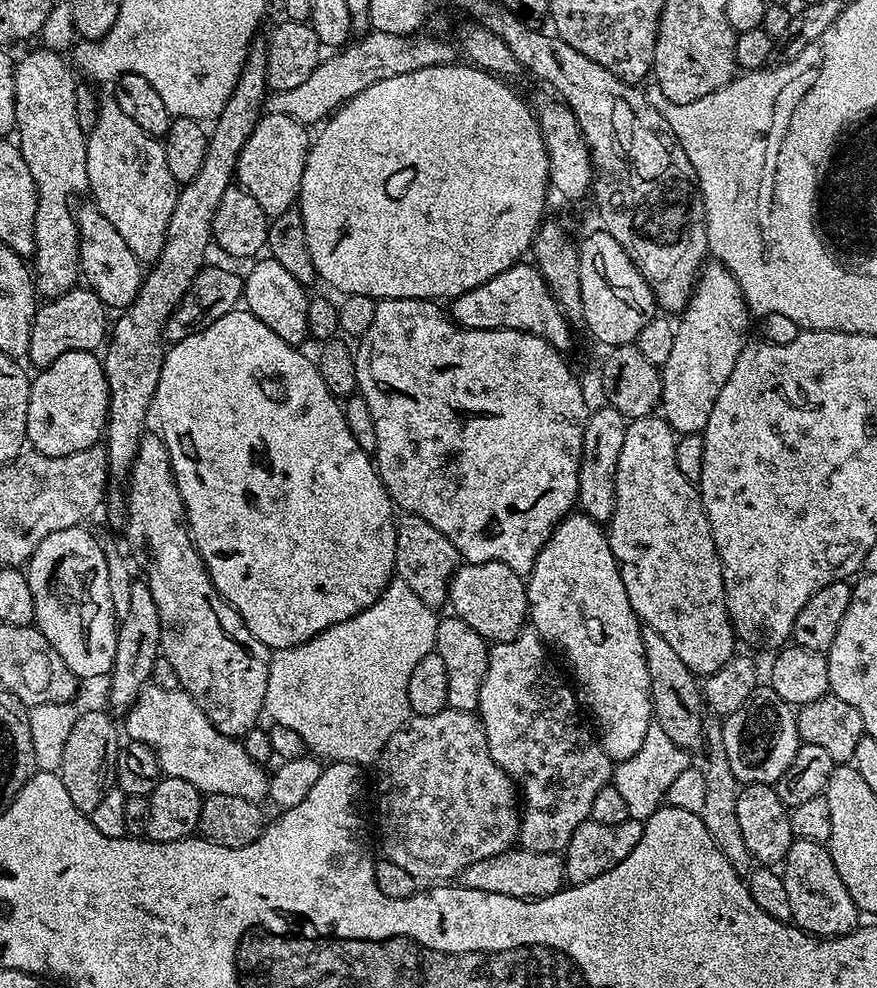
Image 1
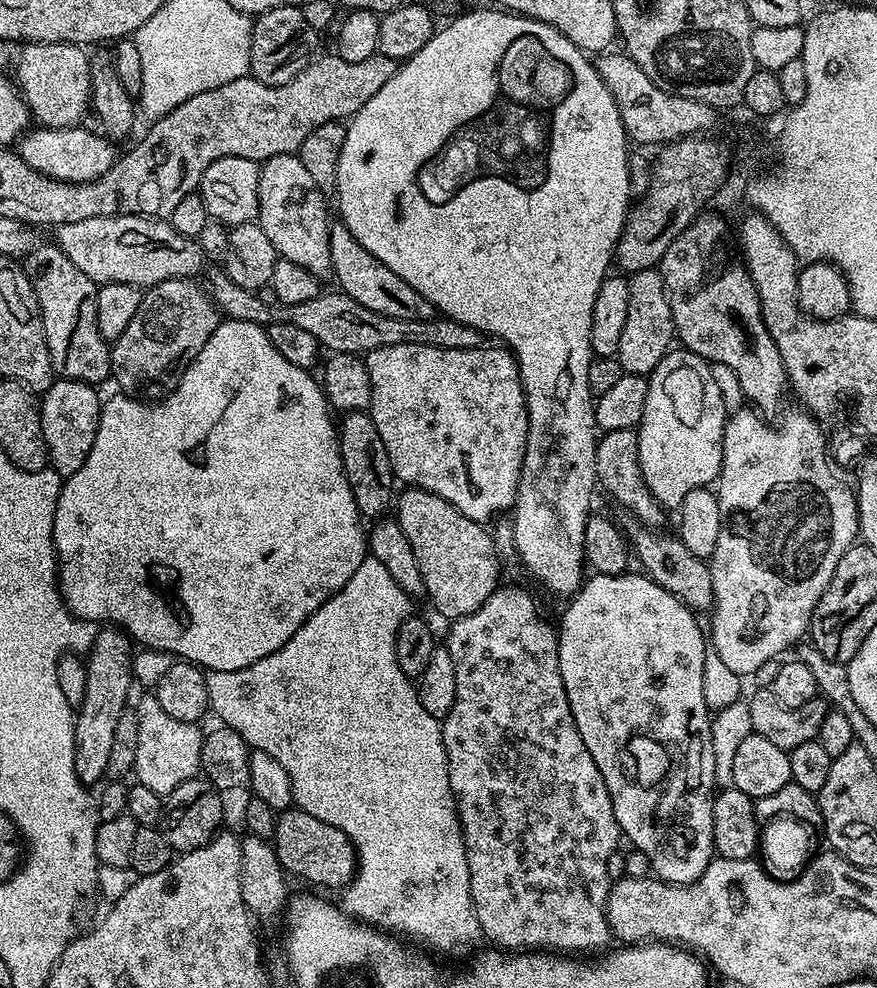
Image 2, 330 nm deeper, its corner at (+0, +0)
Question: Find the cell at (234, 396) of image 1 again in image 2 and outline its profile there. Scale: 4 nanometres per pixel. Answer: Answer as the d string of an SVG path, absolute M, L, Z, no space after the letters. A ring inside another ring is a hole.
M225 319L216 327L214 334L210 334L210 342L206 342L206 346L202 346L198 358L192 360L186 374L182 374L180 385L169 396L155 402L145 402L135 396L125 396L123 394L115 394L116 396L110 397L109 400L107 397L103 401L100 410L98 430L94 434L94 446L90 450L86 462L82 462L82 470L78 470L61 483L58 506L54 510L54 544L56 546L56 562L58 565L58 583L60 593L64 595L64 601L68 609L76 616L79 616L81 620L115 622L123 631L128 633L129 637L137 645L145 644L148 648L157 648L160 652L169 652L172 658L179 657L181 661L197 665L208 672L214 670L242 670L246 666L258 662L258 658L266 658L266 654L274 654L274 650L286 646L286 642L290 642L290 638L294 638L294 634L298 634L298 630L310 618L310 614L314 614L314 610L318 610L318 606L322 606L338 590L342 590L342 586L346 586L346 582L350 582L354 570L358 570L358 566L362 566L364 557L368 552L366 524L360 515L358 506L354 502L354 494L350 490L350 482L346 482L346 474L342 466L338 428L334 420L332 424L333 413L330 411L328 398L324 395L321 381L317 377L315 380L312 375L311 371L294 366L289 359L282 358L282 354L274 348L267 331L261 325L246 322L245 320Z

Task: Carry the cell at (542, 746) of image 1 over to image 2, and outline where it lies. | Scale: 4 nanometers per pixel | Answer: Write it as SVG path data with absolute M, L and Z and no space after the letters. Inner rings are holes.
M507 586L497 588L494 594L490 594L490 598L486 598L486 602L482 602L482 606L474 614L466 614L462 618L451 621L449 628L452 629L448 632L446 646L450 650L450 658L454 658L454 674L458 677L458 694L456 695L454 706L450 710L450 714L442 721L442 738L444 739L444 749L446 750L446 758L448 759L450 790L456 799L456 809L460 815L460 825L462 826L464 845L466 846L466 862L470 866L470 898L474 902L474 914L478 918L478 926L480 927L483 939L488 939L492 943L489 945L495 946L500 950L555 950L560 954L599 953L601 950L607 949L609 947L608 940L611 941L613 939L612 932L608 929L608 923L604 917L604 907L606 906L606 898L608 897L610 887L610 877L606 870L606 862L610 862L610 854L616 852L618 836L621 831L618 822L614 818L614 806L612 805L610 794L606 790L606 782L602 778L602 774L598 770L594 758L590 758L590 750L586 750L586 742L582 742L582 734L578 734L578 726L574 726L574 714L570 710L570 702L566 698L566 686L562 686L562 674L558 670L557 629L553 625L551 628L540 617L540 608L536 605L536 600L530 593L522 588L507 588Z

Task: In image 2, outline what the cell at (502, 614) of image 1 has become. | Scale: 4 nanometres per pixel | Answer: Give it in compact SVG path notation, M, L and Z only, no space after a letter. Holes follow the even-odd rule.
M408 486L403 491L404 493L401 496L399 493L394 500L394 518L402 526L402 531L406 533L406 538L410 538L410 546L414 546L414 558L418 558L418 570L422 570L422 582L424 583L427 599L432 599L433 606L445 616L445 621L448 622L462 618L466 614L474 614L482 606L482 602L486 602L486 598L490 598L490 594L494 594L496 589L501 587L502 584L502 580L500 580L500 560L502 560L502 556L496 550L496 541L493 540L491 531L481 521L466 518L466 514L462 514L462 510L458 510L453 504L446 502L446 498L442 498L430 490Z

